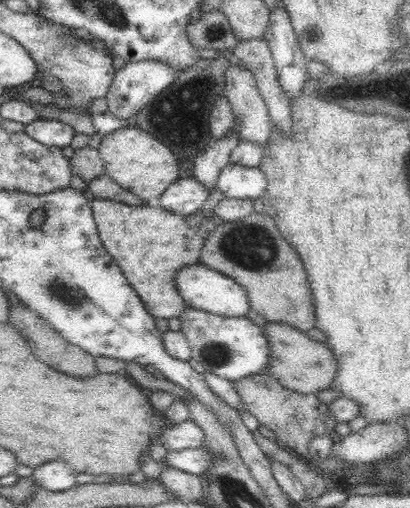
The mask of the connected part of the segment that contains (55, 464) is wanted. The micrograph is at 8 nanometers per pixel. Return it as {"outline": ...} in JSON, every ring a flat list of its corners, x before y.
{"outline":[[61,460,47,461,33,468,31,479,40,488,51,491,67,490,76,486,77,472]]}

